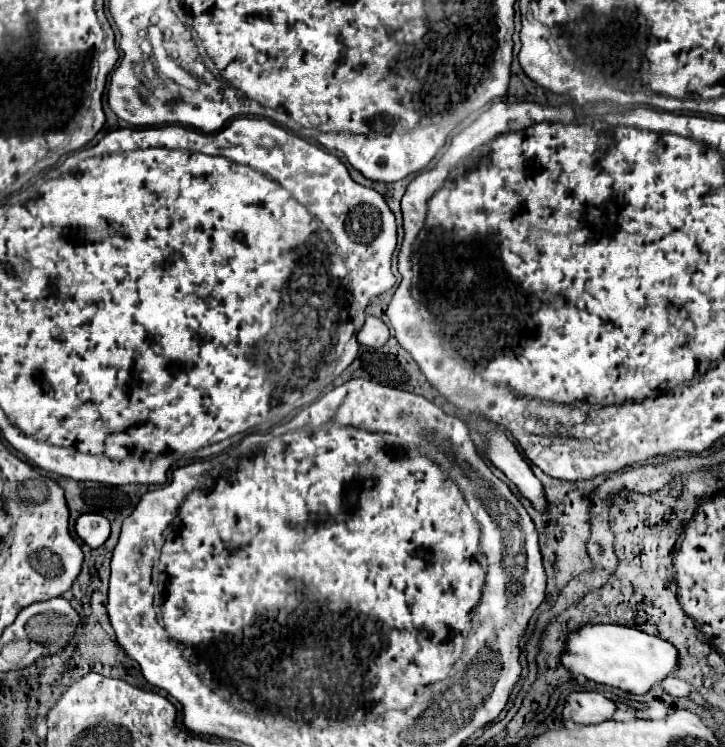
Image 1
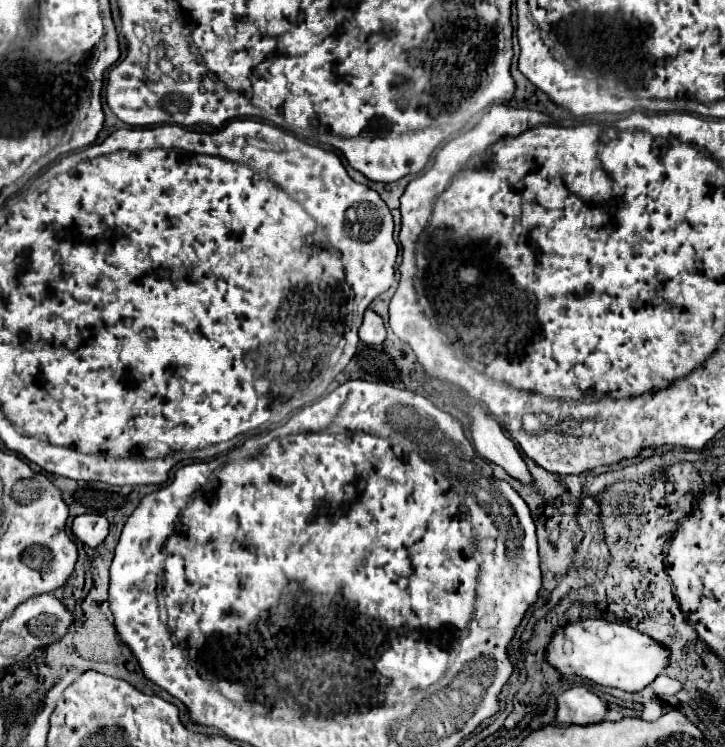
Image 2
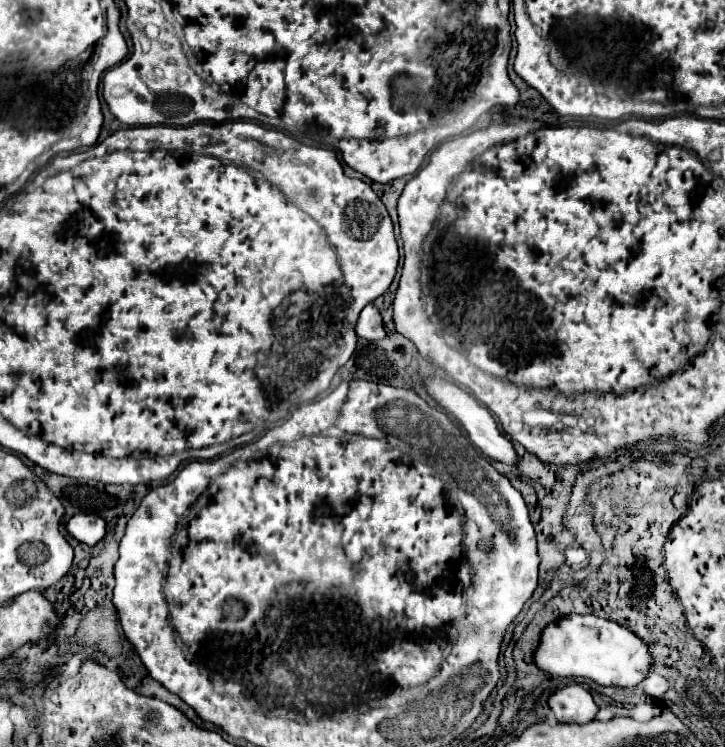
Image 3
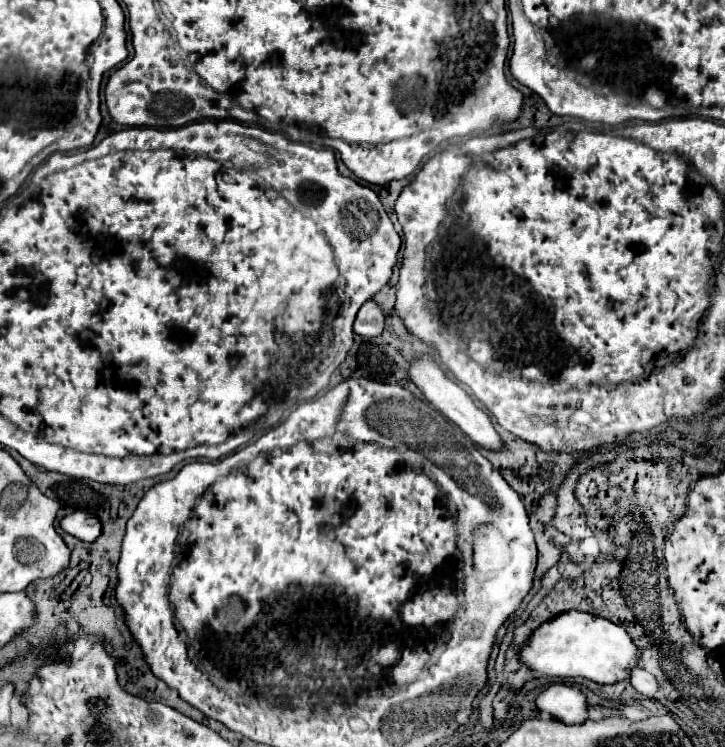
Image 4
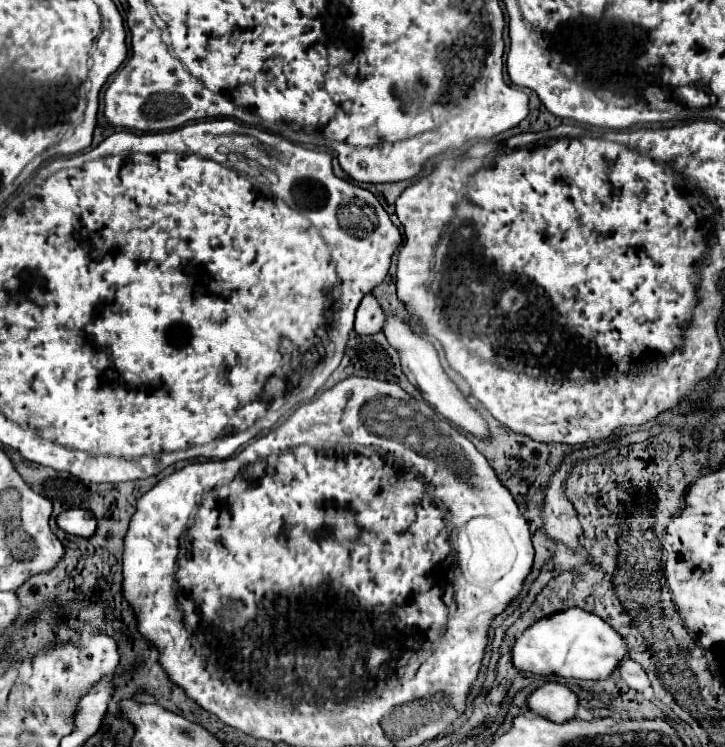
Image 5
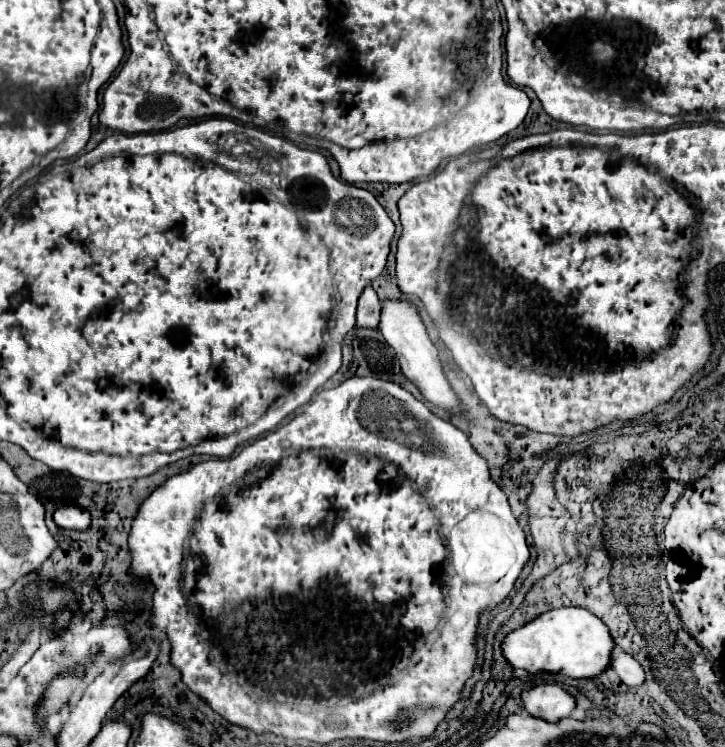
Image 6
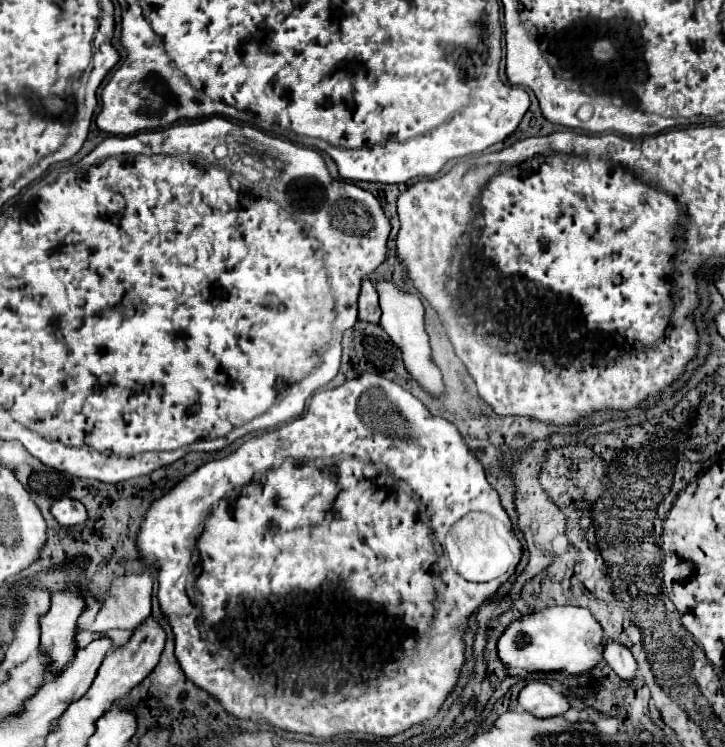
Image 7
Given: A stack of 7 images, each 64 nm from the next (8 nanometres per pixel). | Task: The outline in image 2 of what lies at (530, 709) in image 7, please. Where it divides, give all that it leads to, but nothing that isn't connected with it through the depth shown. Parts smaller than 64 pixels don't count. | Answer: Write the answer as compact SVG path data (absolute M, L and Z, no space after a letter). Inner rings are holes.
M572 686L558 696L558 722L562 726L570 724L596 724L602 722L610 706L598 694L590 692L586 686Z

